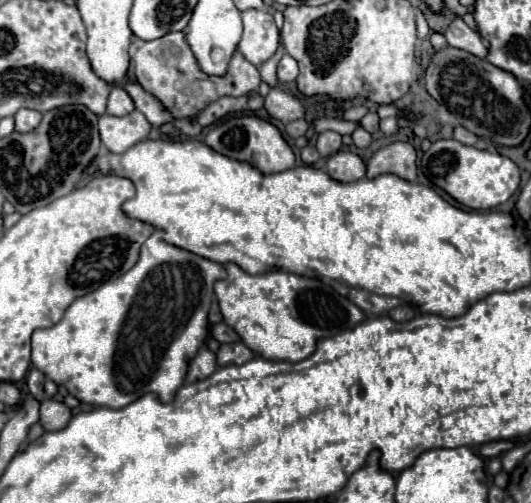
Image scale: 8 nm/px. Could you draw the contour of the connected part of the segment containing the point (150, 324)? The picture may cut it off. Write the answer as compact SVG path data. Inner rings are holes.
M154 231L142 245L140 257L130 271L76 299L54 327L36 329L32 335L32 365L88 405L122 409L146 393L156 393L162 403L168 403L184 383L190 357L196 355L208 335L208 309L214 295L212 285L216 279L224 277L226 271L220 263L176 249L162 241L160 231Z

